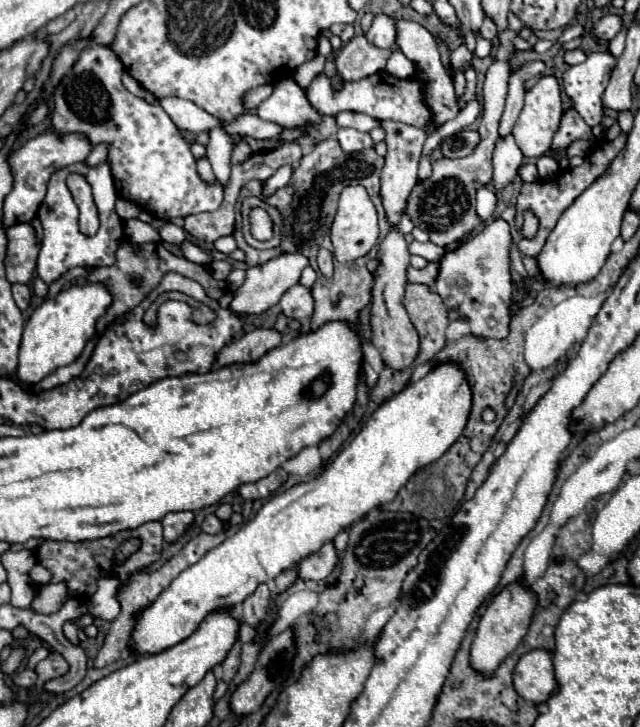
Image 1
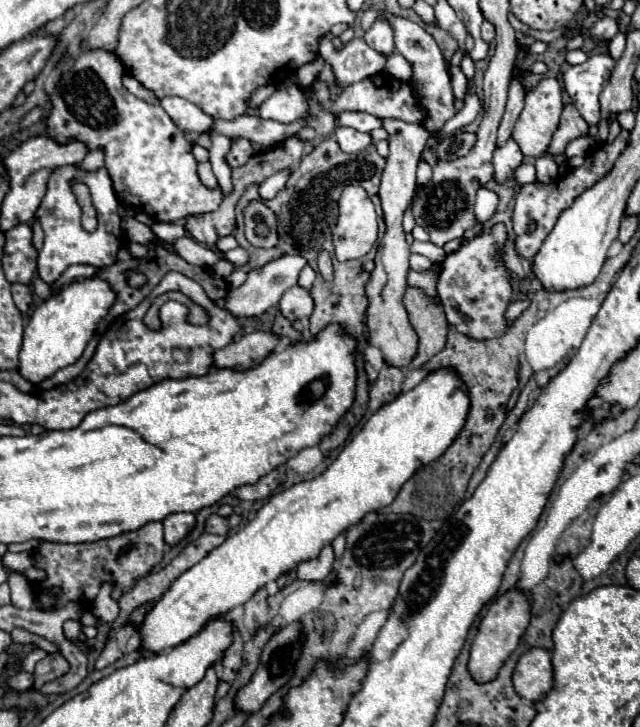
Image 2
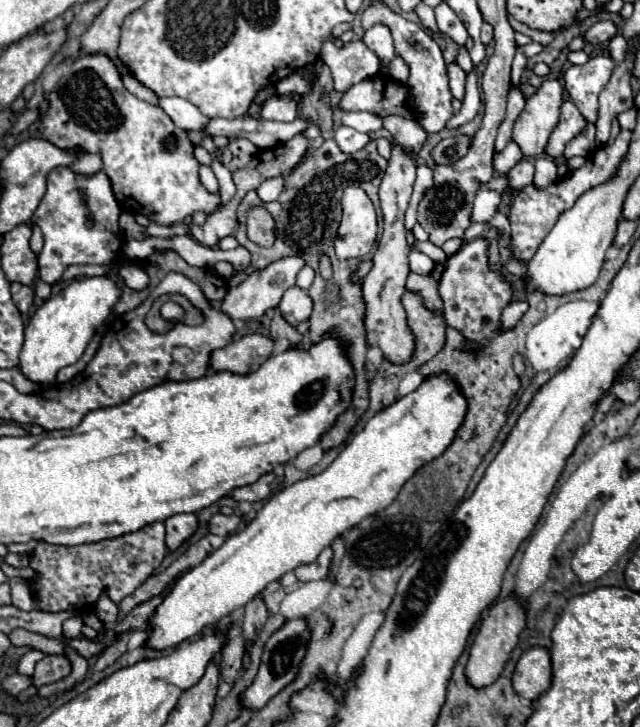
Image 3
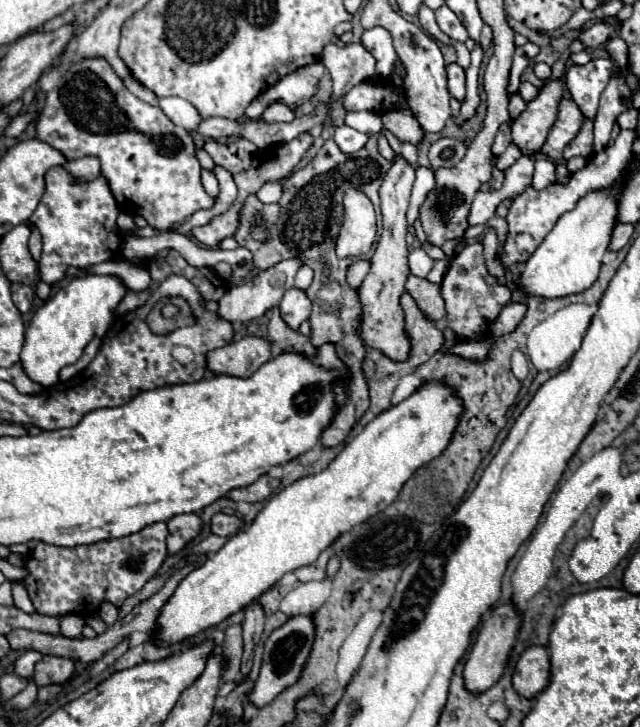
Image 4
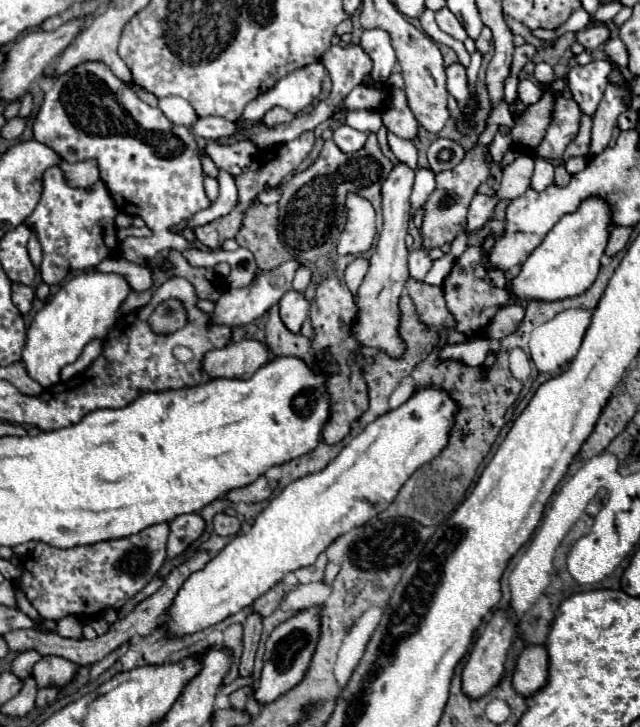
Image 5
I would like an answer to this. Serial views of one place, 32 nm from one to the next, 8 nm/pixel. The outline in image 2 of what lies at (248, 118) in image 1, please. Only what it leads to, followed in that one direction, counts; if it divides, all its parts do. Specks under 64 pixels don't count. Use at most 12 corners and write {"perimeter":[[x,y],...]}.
{"perimeter":[[256,114],[214,120],[210,130],[270,148],[294,136],[300,120],[282,124]]}

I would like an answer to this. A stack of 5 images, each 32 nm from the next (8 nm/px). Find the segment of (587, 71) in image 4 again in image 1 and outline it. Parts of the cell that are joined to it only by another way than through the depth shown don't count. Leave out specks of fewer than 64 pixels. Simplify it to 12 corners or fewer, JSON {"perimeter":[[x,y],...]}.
{"perimeter":[[594,52],[562,74],[564,92],[588,126],[604,118],[600,96],[616,58]]}

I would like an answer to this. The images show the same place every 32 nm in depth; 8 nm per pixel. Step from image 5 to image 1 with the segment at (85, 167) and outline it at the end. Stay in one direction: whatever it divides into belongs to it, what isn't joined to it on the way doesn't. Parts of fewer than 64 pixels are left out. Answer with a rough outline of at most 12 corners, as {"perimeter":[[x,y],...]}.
{"perimeter":[[98,144],[88,158],[88,166],[98,166],[106,160],[106,144]]}

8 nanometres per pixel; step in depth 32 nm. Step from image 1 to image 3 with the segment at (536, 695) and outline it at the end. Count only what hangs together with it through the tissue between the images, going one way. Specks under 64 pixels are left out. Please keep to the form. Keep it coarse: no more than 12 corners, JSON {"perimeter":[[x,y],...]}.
{"perimeter":[[528,648],[512,676],[514,690],[536,700],[550,688],[550,652]]}

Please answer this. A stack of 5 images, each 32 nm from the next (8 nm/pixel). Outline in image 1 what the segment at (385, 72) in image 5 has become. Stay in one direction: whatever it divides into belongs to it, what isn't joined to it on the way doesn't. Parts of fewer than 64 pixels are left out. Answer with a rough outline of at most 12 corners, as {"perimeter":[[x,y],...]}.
{"perimeter":[[378,14],[364,34],[376,48],[392,48],[394,20]]}

